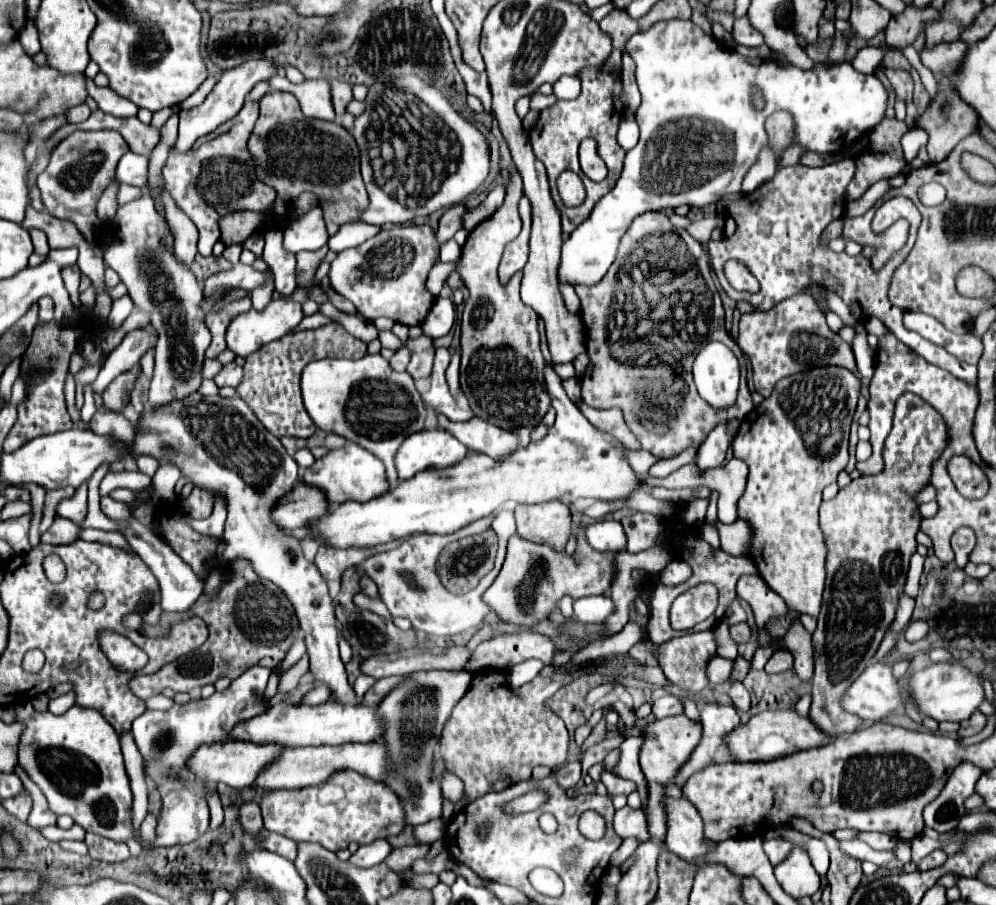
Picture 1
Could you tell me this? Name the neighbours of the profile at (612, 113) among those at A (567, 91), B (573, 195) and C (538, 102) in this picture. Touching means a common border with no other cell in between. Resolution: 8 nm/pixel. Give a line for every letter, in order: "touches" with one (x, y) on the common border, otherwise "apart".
A: touches (578, 95)
B: touches (581, 181)
C: touches (548, 106)

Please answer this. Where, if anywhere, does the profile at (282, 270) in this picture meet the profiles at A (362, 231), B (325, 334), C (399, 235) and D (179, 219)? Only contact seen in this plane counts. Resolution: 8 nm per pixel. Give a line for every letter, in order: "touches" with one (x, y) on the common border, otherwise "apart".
A: apart
B: apart
C: apart
D: apart

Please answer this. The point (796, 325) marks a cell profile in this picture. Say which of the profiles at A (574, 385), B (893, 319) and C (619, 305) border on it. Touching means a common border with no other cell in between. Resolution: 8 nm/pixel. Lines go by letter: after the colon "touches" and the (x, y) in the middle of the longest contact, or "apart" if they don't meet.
A: apart
B: touches (786, 297)
C: touches (740, 348)

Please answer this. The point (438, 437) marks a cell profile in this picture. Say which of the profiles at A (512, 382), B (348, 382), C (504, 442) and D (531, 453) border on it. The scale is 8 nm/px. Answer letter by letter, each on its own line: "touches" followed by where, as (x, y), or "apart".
A: apart
B: touches (398, 449)
C: touches (454, 436)
D: touches (434, 467)

